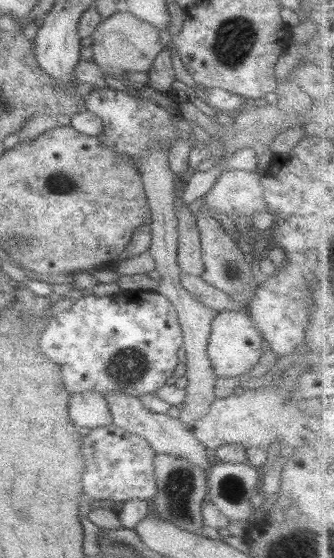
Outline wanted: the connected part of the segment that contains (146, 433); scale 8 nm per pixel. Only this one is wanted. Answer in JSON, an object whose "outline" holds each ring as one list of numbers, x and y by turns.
{"outline":[[113,392,105,395,109,412,112,416,112,422,115,426,119,426,131,434,136,434,147,441,151,448,159,454,167,454,177,458,189,460,191,464,201,468,204,474,209,472,211,461,207,459,205,447,197,442,197,439,191,434,190,429,185,426,179,419,165,414,157,414,149,412,138,397,126,395,121,392]]}

